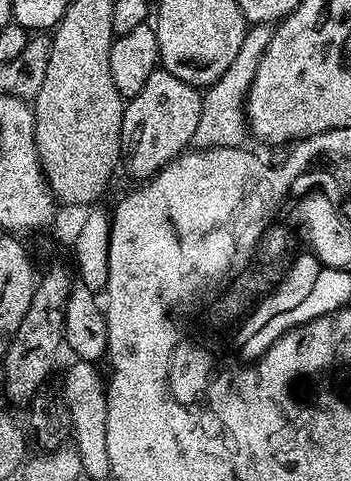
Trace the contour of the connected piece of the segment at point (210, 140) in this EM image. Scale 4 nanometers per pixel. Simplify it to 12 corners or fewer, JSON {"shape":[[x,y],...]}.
{"shape":[[254,24],[204,89],[192,147],[246,143],[245,99],[274,29]]}

